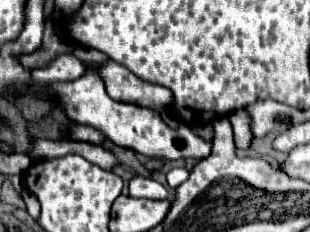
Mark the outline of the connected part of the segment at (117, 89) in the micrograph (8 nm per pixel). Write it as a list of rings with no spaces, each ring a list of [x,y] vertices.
[[[108,61],[100,69],[99,75],[104,81],[108,95],[115,101],[150,105],[158,112],[170,109],[172,91],[162,85],[152,85],[138,79],[134,73],[130,73],[126,67],[115,61]]]

